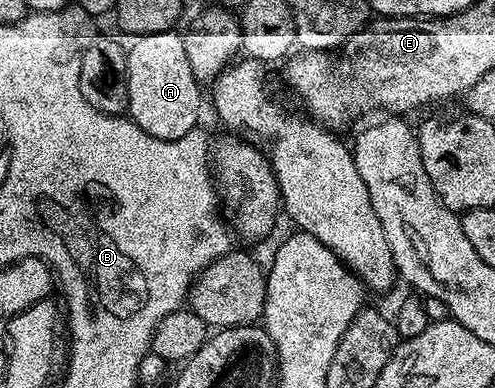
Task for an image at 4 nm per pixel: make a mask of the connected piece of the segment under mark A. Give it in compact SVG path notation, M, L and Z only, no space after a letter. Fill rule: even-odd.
M174 29L152 34L140 34L127 50L127 87L129 88L129 104L127 114L130 121L139 125L149 136L157 136L157 140L181 140L185 132L196 129L199 123L199 109L205 106L205 98L199 95L201 84L193 76L193 68L189 68L189 56L185 56L183 34Z

